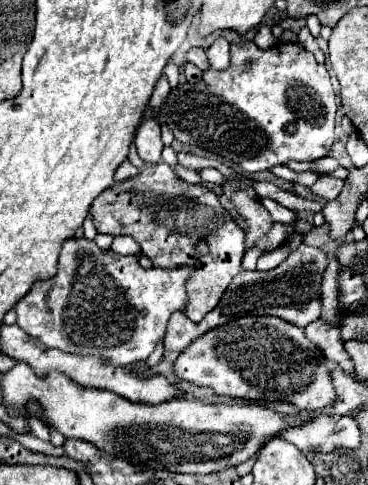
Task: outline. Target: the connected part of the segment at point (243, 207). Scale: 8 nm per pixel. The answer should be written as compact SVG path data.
M236 188L230 194L230 202L234 204L238 214L246 222L246 248L250 248L258 238L262 238L270 232L274 220L268 214L268 210L262 206L262 202L256 198L250 198L246 194L246 190L242 190L242 188Z

